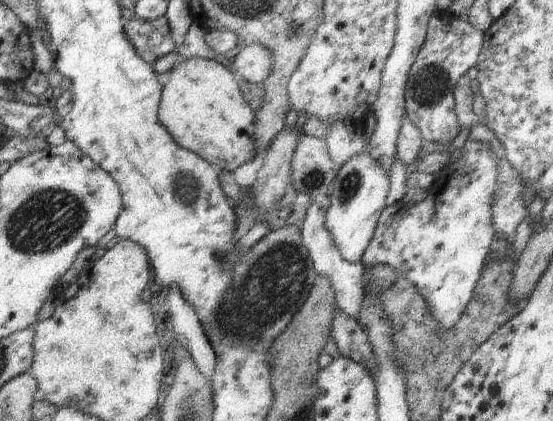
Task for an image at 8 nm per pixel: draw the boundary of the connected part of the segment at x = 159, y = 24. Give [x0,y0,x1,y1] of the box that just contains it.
[128,17,179,64]

